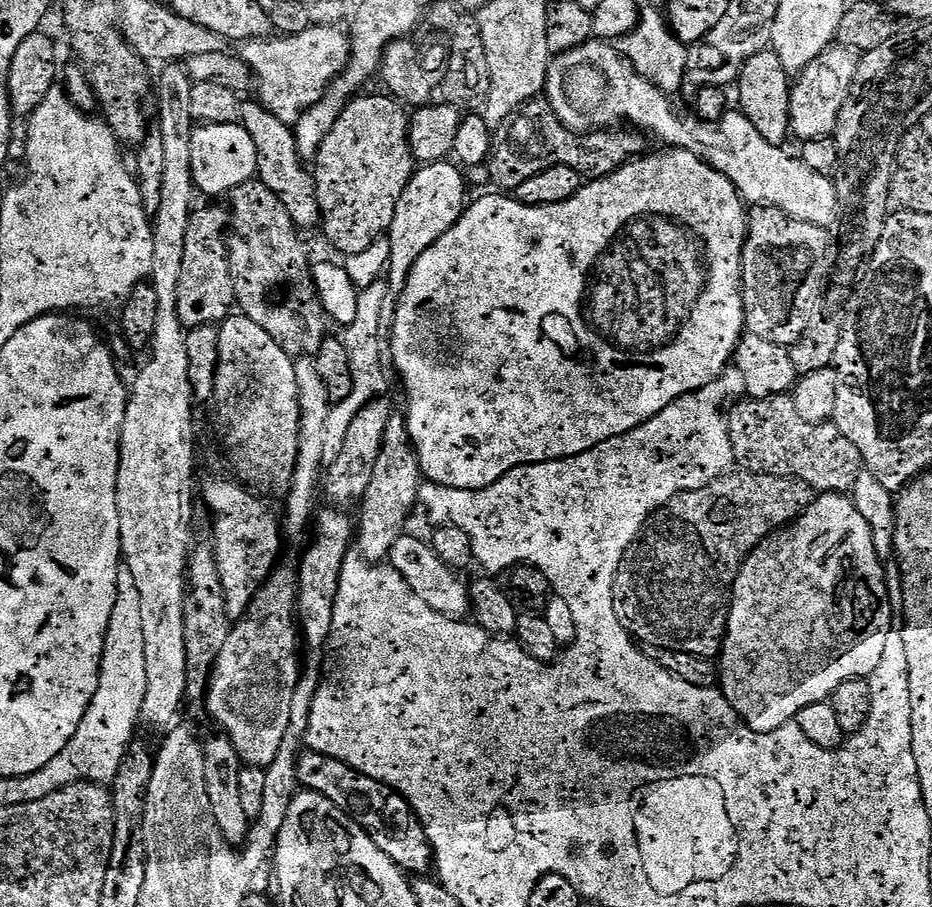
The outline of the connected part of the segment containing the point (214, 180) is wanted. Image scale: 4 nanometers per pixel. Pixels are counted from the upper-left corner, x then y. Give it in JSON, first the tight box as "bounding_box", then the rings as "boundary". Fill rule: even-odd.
{"bounding_box":[189,123,256,196],"boundary":[[[239,123],[231,124],[205,124],[195,129],[196,133],[191,133],[191,144],[189,146],[190,166],[192,170],[192,183],[197,189],[200,188],[208,196],[220,196],[229,194],[239,184],[246,183],[256,176],[256,150],[254,142],[251,141],[250,134]]]}

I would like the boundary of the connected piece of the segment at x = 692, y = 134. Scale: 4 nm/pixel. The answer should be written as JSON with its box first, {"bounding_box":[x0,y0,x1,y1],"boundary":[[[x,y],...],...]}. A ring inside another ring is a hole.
{"bounding_box":[554,38,838,228],"boundary":[[[591,38],[585,41],[584,44],[577,46],[576,48],[570,49],[568,52],[565,52],[561,55],[557,55],[554,60],[554,76],[556,74],[557,78],[561,80],[562,83],[568,84],[568,92],[564,92],[560,97],[556,100],[556,112],[560,115],[559,123],[561,125],[567,126],[571,131],[577,134],[587,134],[593,130],[608,130],[613,126],[620,126],[620,124],[625,120],[625,125],[631,126],[633,129],[639,130],[641,133],[649,134],[648,132],[653,132],[654,135],[657,136],[658,139],[661,140],[661,145],[671,146],[674,148],[688,148],[690,146],[690,151],[692,151],[699,160],[703,160],[705,164],[710,165],[714,170],[718,170],[728,181],[735,186],[737,192],[740,193],[741,200],[747,202],[752,206],[763,206],[766,208],[776,208],[779,212],[784,212],[790,218],[794,218],[798,222],[810,222],[811,224],[816,224],[820,228],[828,228],[829,225],[837,219],[838,216],[838,197],[836,194],[836,185],[834,183],[833,177],[831,175],[823,176],[820,172],[815,172],[814,169],[811,168],[808,164],[803,164],[800,160],[795,160],[792,156],[787,156],[783,151],[785,150],[779,144],[771,144],[770,142],[766,142],[762,138],[762,134],[758,134],[758,130],[750,123],[747,116],[744,115],[743,112],[739,110],[728,110],[725,111],[723,116],[720,117],[718,121],[715,123],[705,123],[705,122],[695,122],[696,124],[687,124],[686,121],[683,120],[682,117],[679,116],[678,113],[672,112],[672,100],[669,99],[667,95],[660,91],[660,89],[656,86],[653,86],[651,83],[647,81],[642,82],[638,77],[637,71],[625,60],[625,57],[621,55],[619,51],[617,53],[614,49],[612,49],[613,45],[611,43]]]}

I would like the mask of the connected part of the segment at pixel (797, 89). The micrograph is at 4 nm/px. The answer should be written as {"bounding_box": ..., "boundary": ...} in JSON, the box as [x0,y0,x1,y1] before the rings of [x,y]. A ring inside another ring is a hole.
{"bounding_box":[789,46,861,140],"boundary":[[[832,46],[807,65],[789,93],[789,127],[794,136],[816,140],[835,131],[838,114],[849,99],[861,55],[855,49]]]}

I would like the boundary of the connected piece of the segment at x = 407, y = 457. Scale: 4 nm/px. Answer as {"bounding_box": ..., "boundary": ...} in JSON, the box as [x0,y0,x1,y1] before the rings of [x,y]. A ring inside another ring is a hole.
{"bounding_box":[355,413,422,566],"boundary":[[[393,413],[387,420],[381,450],[371,472],[370,484],[358,506],[360,516],[356,518],[355,551],[363,563],[373,566],[383,563],[391,555],[407,529],[406,522],[419,501],[422,483],[420,462],[409,438],[407,419],[398,414]]]}

